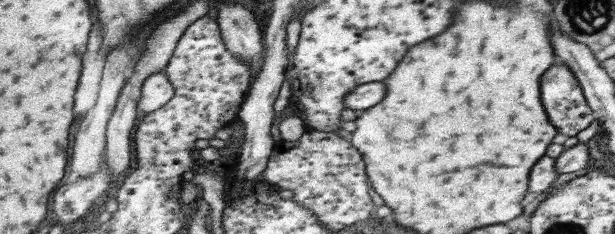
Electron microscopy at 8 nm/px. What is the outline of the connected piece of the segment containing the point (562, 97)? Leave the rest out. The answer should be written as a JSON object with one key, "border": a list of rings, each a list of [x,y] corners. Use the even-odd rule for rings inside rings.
{"border":[[[564,64],[552,65],[542,73],[540,101],[556,132],[568,137],[576,136],[595,119],[572,71]]]}

